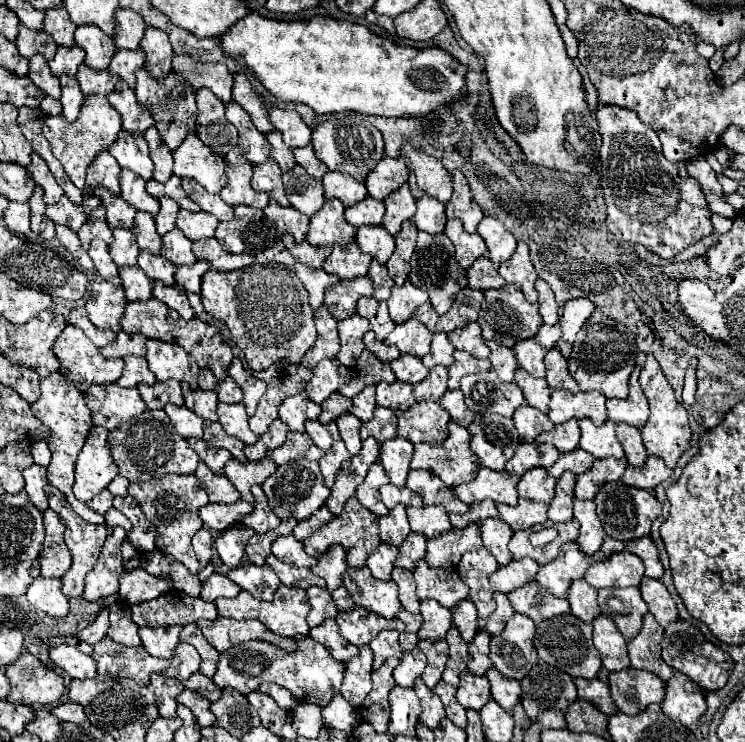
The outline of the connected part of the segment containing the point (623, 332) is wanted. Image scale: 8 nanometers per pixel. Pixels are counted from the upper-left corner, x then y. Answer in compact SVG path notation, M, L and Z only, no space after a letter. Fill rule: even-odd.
M594 307L592 319L584 323L580 333L576 335L576 341L572 345L572 355L568 357L568 369L570 375L580 385L580 391L600 391L602 395L624 399L628 397L628 377L632 369L636 367L636 341L634 335L620 325L618 321L612 321L612 317L600 313L598 307Z

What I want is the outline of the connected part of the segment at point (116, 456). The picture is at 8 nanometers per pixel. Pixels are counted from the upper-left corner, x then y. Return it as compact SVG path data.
M146 409L144 413L140 413L140 417L132 417L132 421L126 421L124 425L112 429L108 443L112 459L118 467L118 475L130 479L132 483L160 479L170 473L188 475L194 473L198 465L196 451L188 447L188 441L180 437L164 411Z

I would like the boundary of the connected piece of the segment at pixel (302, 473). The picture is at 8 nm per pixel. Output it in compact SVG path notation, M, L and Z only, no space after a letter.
M306 457L296 459L296 461L286 461L284 465L278 465L276 473L272 473L272 477L268 477L262 483L262 491L268 499L270 509L282 519L308 519L316 509L320 509L326 503L326 497L330 495L330 489L324 485L318 461L310 461Z

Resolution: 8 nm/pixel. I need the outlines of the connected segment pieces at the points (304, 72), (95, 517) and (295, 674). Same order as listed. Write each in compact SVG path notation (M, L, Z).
M248 13L228 33L220 37L224 53L230 55L238 65L248 67L256 73L260 83L278 99L308 105L314 113L342 113L356 111L364 115L380 117L420 117L438 109L440 105L450 105L460 101L466 93L466 67L458 63L448 51L432 45L426 49L414 49L404 43L394 43L390 39L374 35L368 27L356 25L348 19L334 19L316 15L312 19L276 21L262 17L258 13Z
M52 373L48 375L46 379L40 381L40 397L38 401L32 403L32 413L50 429L50 451L52 451L52 461L50 461L50 467L46 467L48 471L48 481L58 487L64 497L68 499L68 503L72 505L72 509L88 523L92 524L104 524L104 515L100 515L98 511L90 509L86 503L78 501L72 493L72 485L74 485L74 465L76 465L76 457L84 445L84 437L88 435L90 427L92 427L92 421L90 421L90 409L86 407L86 401L84 401L84 395L70 383L66 381L64 375L60 373Z
M304 637L298 641L297 646L296 653L286 653L264 641L240 643L220 655L212 681L220 689L232 687L240 691L242 695L256 691L258 685L264 681L272 681L272 683L286 687L300 703L314 703L314 705L324 707L336 693L340 693L342 677L344 677L344 663L338 663L324 649L324 645L316 643L312 637Z

